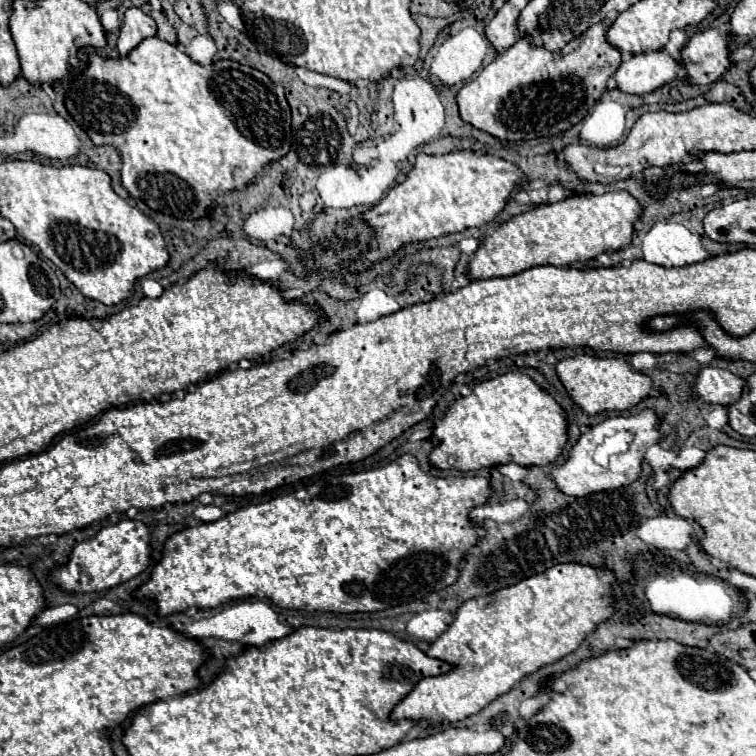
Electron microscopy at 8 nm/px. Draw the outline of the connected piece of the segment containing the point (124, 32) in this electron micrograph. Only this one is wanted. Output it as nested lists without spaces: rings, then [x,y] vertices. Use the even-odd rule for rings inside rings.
[[[130,7],[124,13],[124,21],[118,35],[118,53],[128,55],[140,41],[156,35],[156,23],[138,7]]]

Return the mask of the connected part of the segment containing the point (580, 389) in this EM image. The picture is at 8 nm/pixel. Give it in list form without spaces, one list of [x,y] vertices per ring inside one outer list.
[[[576,355],[560,361],[556,365],[556,373],[570,399],[586,415],[598,415],[602,411],[628,411],[636,407],[642,399],[646,399],[652,391],[652,379],[644,373],[634,371],[624,359],[618,357],[598,359],[590,355]]]

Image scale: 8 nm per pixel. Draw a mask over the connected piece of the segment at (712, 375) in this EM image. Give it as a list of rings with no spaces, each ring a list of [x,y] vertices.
[[[702,367],[694,385],[692,385],[692,391],[704,403],[730,405],[740,399],[744,383],[746,383],[744,379],[732,375],[726,369]]]

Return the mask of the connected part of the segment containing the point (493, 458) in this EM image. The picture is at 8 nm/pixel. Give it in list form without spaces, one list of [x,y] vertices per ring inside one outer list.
[[[506,373],[478,383],[472,395],[458,399],[434,425],[432,439],[438,445],[428,459],[436,469],[476,471],[504,463],[548,465],[556,461],[566,443],[566,417],[558,403],[530,377]]]

